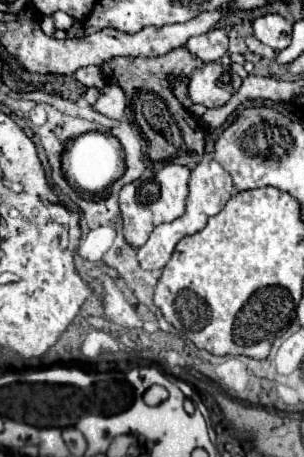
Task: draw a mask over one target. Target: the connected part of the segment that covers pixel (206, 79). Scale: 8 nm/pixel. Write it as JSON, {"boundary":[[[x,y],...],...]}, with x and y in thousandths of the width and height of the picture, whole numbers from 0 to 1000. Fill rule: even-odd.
{"boundary":[[[688,136],[661,153],[635,158],[622,179],[622,210],[641,228],[668,228],[674,236],[720,236],[740,223],[753,223],[753,214],[793,193],[793,179],[799,175],[753,144],[734,144],[720,136]]]}

